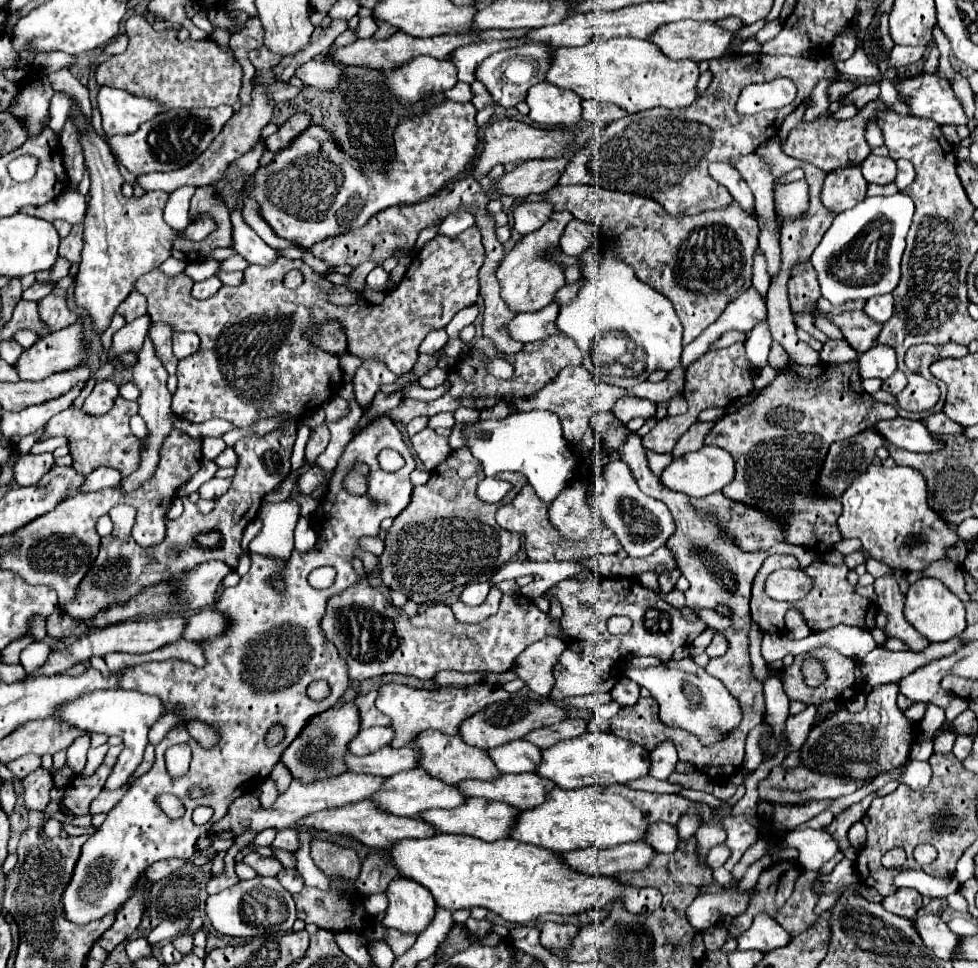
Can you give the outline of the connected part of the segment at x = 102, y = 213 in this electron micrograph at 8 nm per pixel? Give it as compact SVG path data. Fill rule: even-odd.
M76 104L72 110L78 114L76 126L80 130L80 142L84 150L84 162L90 172L90 208L84 220L84 250L80 270L76 274L76 304L86 308L94 318L96 332L102 334L110 324L110 318L120 302L134 290L134 284L146 272L158 268L170 254L172 240L182 234L162 220L162 208L168 198L164 192L144 192L144 196L124 198L120 194L122 176L114 164L114 156L106 142L90 128L90 136L84 136L86 120Z

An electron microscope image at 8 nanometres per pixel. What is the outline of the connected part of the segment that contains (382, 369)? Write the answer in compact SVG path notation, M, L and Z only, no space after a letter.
M376 360L362 362L362 366L358 368L358 372L352 380L354 388L358 388L358 396L356 396L358 404L368 406L382 384L394 384L396 380L398 380L398 376L388 370L384 364L376 362Z

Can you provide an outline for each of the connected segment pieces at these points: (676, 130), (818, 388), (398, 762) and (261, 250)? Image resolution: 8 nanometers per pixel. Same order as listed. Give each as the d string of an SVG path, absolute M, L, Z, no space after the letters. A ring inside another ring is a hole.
M750 54L750 56L724 56L718 60L710 60L710 72L712 72L712 82L704 96L696 98L694 104L678 110L668 110L668 108L656 108L656 110L646 110L646 112L636 112L636 114L626 114L624 118L612 122L606 130L602 130L594 140L590 140L578 154L570 158L570 164L566 166L564 174L560 176L558 184L590 184L590 186L602 186L608 190L618 190L618 192L630 192L638 196L646 196L662 204L662 208L670 216L694 216L698 212L706 210L718 210L726 208L732 202L732 196L726 186L718 184L710 172L708 164L712 162L730 162L736 156L748 156L756 152L758 146L768 142L770 138L776 136L782 120L800 106L800 102L810 96L814 84L818 80L824 80L826 76L838 78L836 66L832 60L822 58L822 60L810 60L810 58L794 58L794 56L766 56L766 54ZM788 76L794 80L800 88L798 98L780 110L766 110L754 116L742 116L736 112L736 102L744 86L750 84L760 84L760 82L770 82L774 78Z
M796 362L786 364L786 368L776 370L776 378L760 390L758 398L744 408L740 408L734 414L722 416L714 428L708 432L704 444L720 446L728 450L736 460L736 482L746 482L746 488L732 488L730 492L724 492L728 498L746 502L750 506L758 506L760 510L772 512L776 516L784 516L786 520L786 542L790 544L802 544L806 548L812 548L814 552L828 552L838 540L842 540L838 532L838 516L842 514L842 502L832 498L818 498L814 496L814 480L818 478L818 472L822 468L822 462L826 458L826 450L834 440L850 438L870 426L874 426L878 420L890 420L896 418L896 408L890 404L882 404L874 400L864 388L862 378L858 376L858 362L854 364L826 364L818 362L814 366L800 366Z
M382 748L368 756L346 756L350 772L364 772L374 776L394 776L394 772L406 772L418 768L418 748Z
M240 210L232 212L232 240L234 250L244 256L250 264L272 264L278 260L278 250L270 248L250 226L246 226Z

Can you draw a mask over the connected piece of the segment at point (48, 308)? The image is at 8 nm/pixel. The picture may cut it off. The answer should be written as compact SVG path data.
M56 288L50 296L42 298L38 304L40 304L40 318L44 322L48 322L52 332L66 328L66 326L78 322L78 318L80 318L74 310L68 308L66 290L62 290L62 288Z

